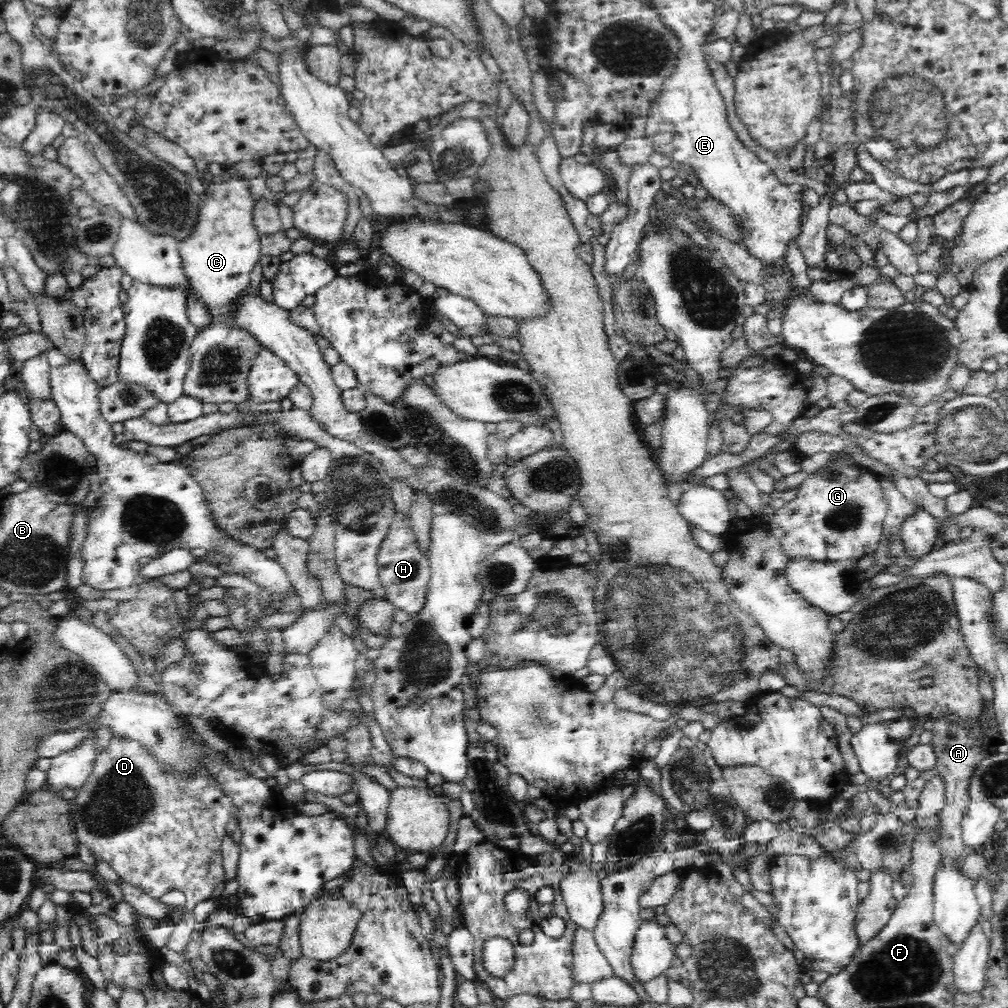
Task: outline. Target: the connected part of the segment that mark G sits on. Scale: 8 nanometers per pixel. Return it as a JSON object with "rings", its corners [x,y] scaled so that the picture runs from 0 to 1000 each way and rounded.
{"rings":[[[825,450],[810,470],[800,473],[790,484],[790,493],[780,498],[762,516],[763,528],[775,537],[783,556],[842,558],[843,555],[852,556],[871,544],[871,538],[876,531],[876,518],[882,507],[881,495],[877,492],[874,477],[871,471],[845,456],[833,460],[828,456],[829,451]]]}

